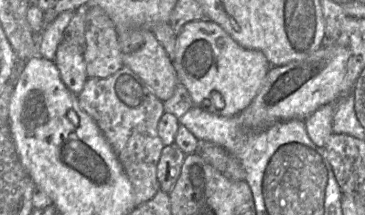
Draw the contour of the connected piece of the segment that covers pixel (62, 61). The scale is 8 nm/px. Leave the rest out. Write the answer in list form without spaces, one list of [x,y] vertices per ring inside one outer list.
[[[62,41],[56,50],[54,62],[66,87],[75,95],[80,94],[88,79],[84,56]]]

